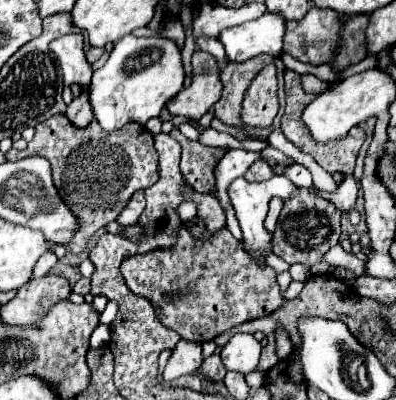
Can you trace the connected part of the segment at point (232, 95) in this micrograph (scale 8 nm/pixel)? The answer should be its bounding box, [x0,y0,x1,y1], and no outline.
[213,55,285,139]

